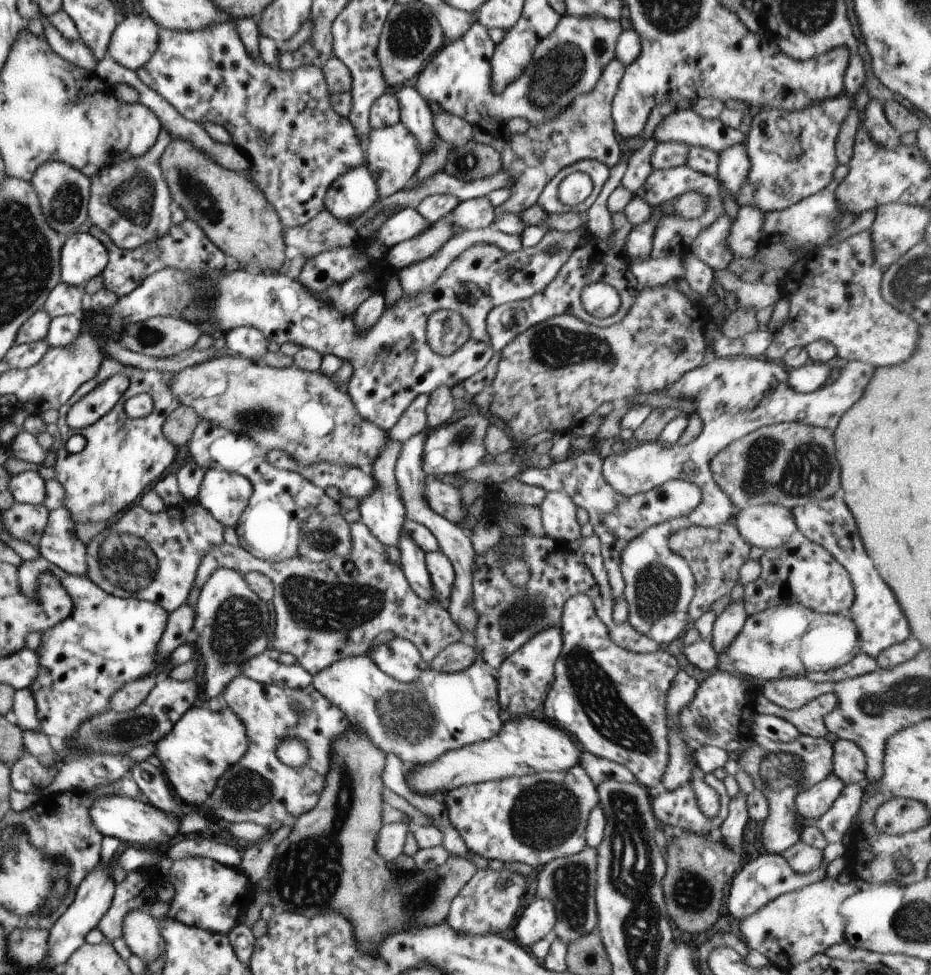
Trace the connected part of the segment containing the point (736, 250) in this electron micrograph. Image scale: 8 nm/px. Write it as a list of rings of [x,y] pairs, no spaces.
[[[739,207],[735,219],[730,221],[730,229],[724,244],[732,256],[751,258],[758,248],[758,232],[762,223],[762,213],[755,207]]]

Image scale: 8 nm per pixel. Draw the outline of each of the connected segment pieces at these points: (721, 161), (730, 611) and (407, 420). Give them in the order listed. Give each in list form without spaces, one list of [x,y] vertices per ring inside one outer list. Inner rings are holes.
[[[737,143],[725,147],[717,153],[718,165],[714,177],[719,183],[725,186],[733,196],[746,181],[750,167],[743,146],[743,143]]]
[[[741,599],[731,601],[715,617],[709,642],[717,654],[733,640],[734,636],[741,630],[746,618],[744,602]]]
[[[417,395],[411,404],[403,411],[397,422],[385,432],[387,436],[404,443],[413,435],[426,431],[425,407],[428,403],[428,395]]]

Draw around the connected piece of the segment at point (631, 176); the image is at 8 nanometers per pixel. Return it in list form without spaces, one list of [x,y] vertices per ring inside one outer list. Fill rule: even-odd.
[[[652,138],[644,141],[644,144],[639,149],[635,149],[634,153],[628,156],[626,167],[620,180],[620,185],[632,194],[637,192],[652,169],[650,167],[650,154],[657,143]]]

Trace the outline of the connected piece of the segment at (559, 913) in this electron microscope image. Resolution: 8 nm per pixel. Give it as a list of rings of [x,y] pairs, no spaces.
[[[585,846],[574,855],[550,860],[535,876],[534,896],[548,900],[554,906],[556,924],[552,931],[561,944],[573,944],[578,937],[593,933],[598,928],[594,902],[595,868],[595,849]]]

